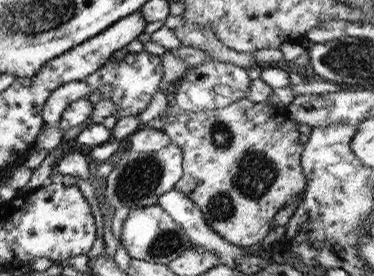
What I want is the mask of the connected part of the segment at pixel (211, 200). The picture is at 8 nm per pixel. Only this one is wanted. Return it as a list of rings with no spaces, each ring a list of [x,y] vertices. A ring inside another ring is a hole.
[[[173,84],[169,86],[167,108],[158,116],[164,122],[161,130],[169,136],[170,144],[177,146],[182,153],[182,174],[173,189],[198,206],[206,224],[222,240],[234,246],[257,248],[273,227],[274,215],[292,202],[298,205],[303,196],[306,179],[299,165],[303,148],[298,143],[300,134],[296,124],[283,119],[282,111],[275,106],[265,102],[254,103],[246,97],[224,108],[204,112],[175,112],[170,109],[174,87]]]

